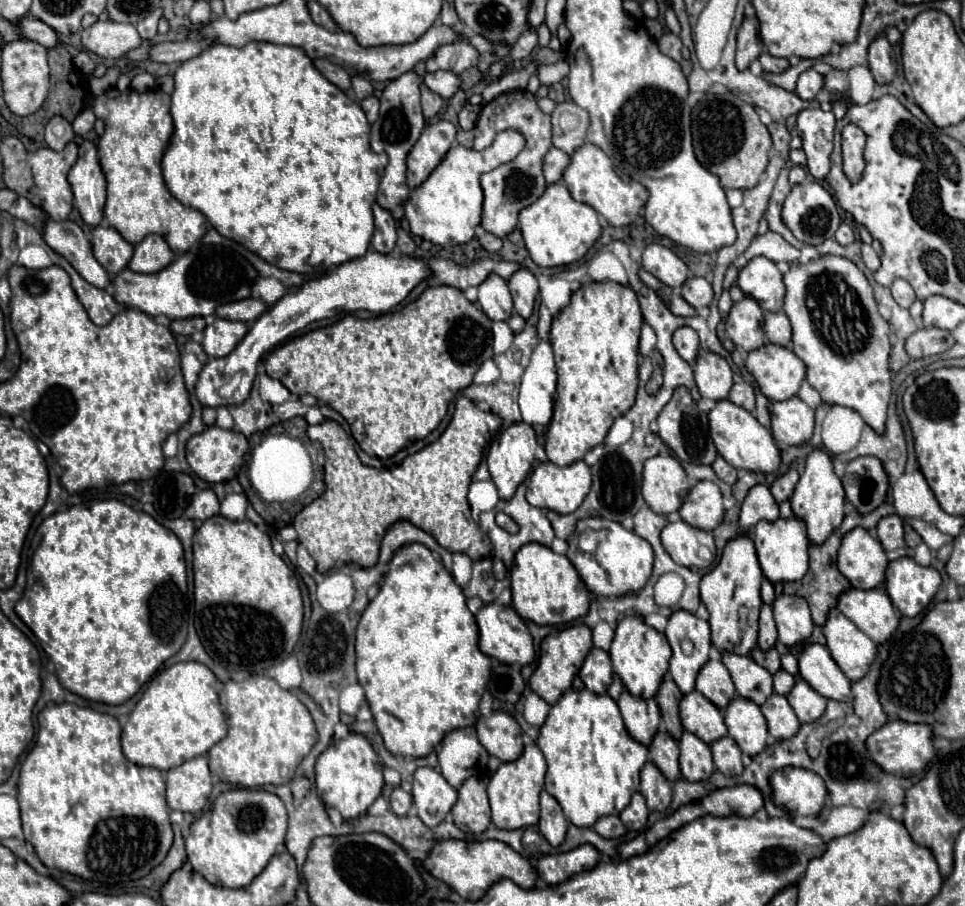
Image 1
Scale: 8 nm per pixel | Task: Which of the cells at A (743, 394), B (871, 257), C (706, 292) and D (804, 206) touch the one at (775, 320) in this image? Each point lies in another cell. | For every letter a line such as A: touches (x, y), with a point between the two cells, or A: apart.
A: apart
B: apart
C: apart
D: apart

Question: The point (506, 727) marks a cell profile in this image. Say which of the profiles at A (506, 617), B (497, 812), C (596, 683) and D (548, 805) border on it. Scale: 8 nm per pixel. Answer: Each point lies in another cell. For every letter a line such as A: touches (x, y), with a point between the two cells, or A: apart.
A: apart
B: touches (516, 759)
C: apart
D: apart

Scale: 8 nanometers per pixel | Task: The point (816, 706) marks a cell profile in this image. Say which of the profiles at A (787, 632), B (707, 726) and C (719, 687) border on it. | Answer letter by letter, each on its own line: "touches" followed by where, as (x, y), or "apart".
A: apart
B: apart
C: apart

